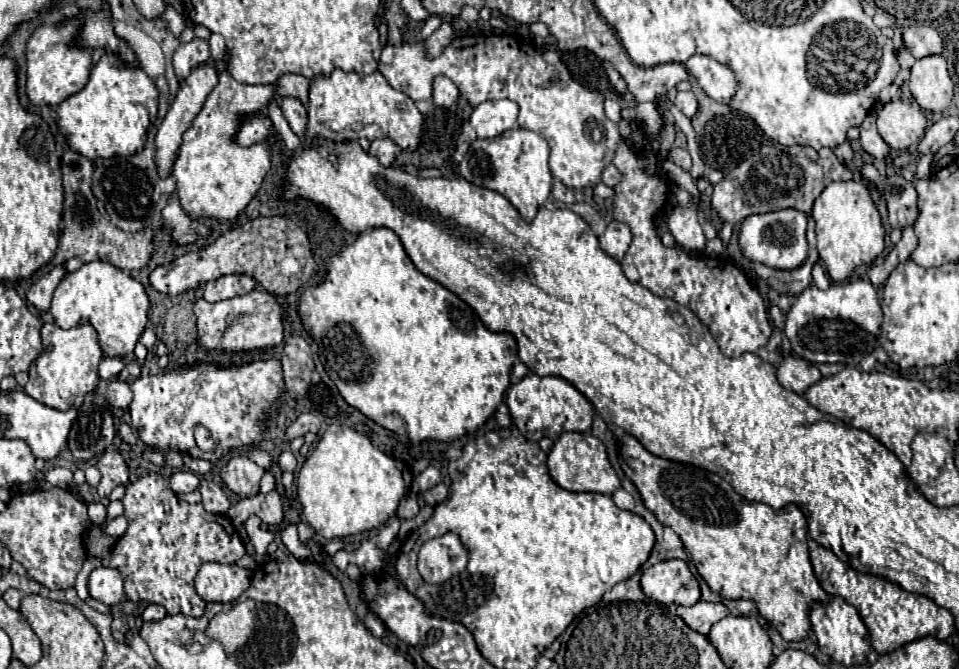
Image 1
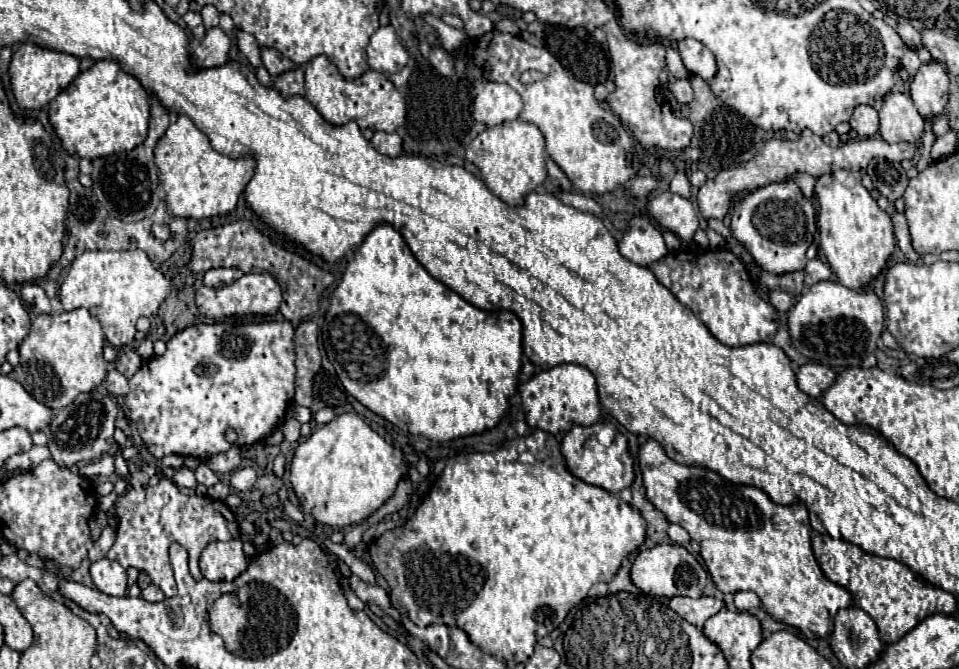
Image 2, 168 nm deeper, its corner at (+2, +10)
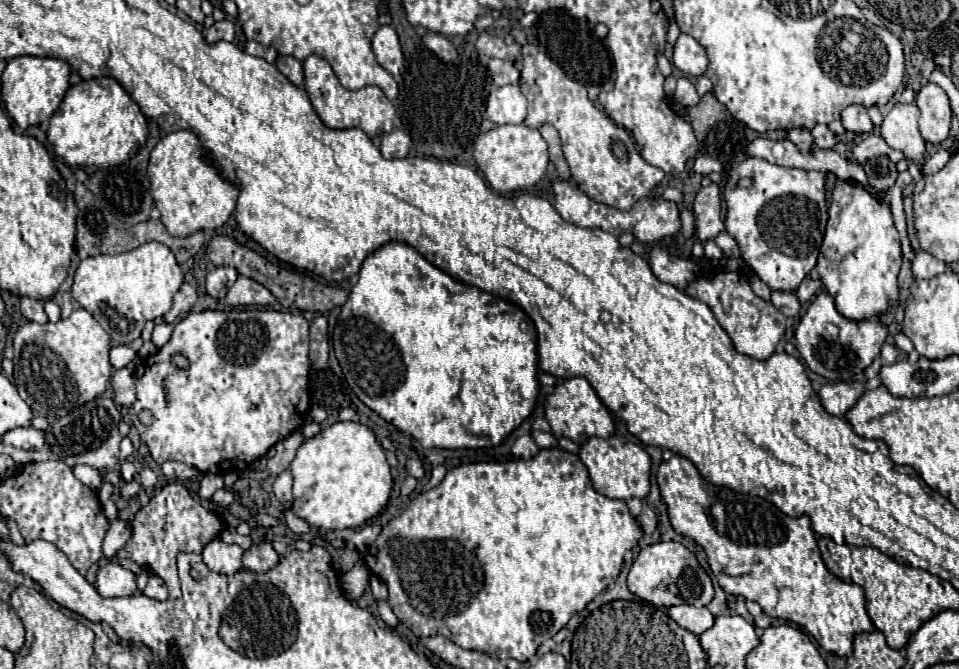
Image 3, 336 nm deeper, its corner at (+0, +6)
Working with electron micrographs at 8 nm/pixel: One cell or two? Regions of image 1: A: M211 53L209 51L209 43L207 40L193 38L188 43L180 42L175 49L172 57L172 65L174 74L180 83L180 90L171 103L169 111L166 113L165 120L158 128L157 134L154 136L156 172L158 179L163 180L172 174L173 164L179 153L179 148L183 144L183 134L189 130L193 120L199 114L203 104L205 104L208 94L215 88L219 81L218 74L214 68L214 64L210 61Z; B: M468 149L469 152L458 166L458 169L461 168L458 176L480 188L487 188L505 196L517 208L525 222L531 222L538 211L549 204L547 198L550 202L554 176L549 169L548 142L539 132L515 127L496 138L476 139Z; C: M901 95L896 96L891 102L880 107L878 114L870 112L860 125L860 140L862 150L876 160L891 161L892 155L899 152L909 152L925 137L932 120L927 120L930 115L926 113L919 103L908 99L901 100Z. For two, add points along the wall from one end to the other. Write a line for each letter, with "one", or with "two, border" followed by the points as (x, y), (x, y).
A: two, border (209, 61), (199, 65), (180, 83)
B: one
C: two, border (876, 115), (875, 124), (878, 133), (894, 152)

